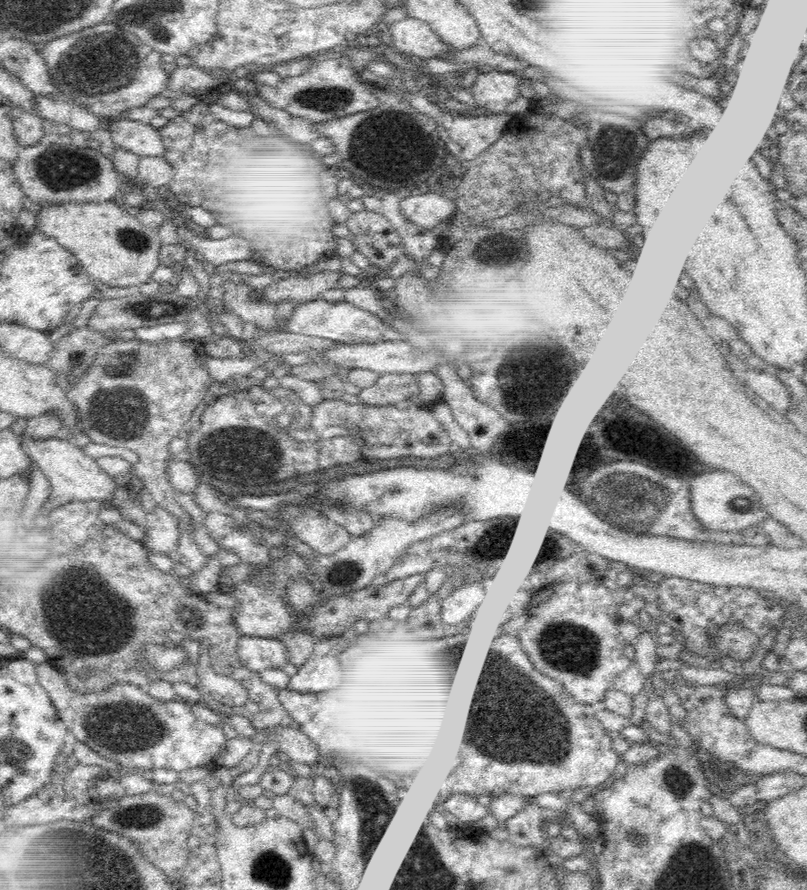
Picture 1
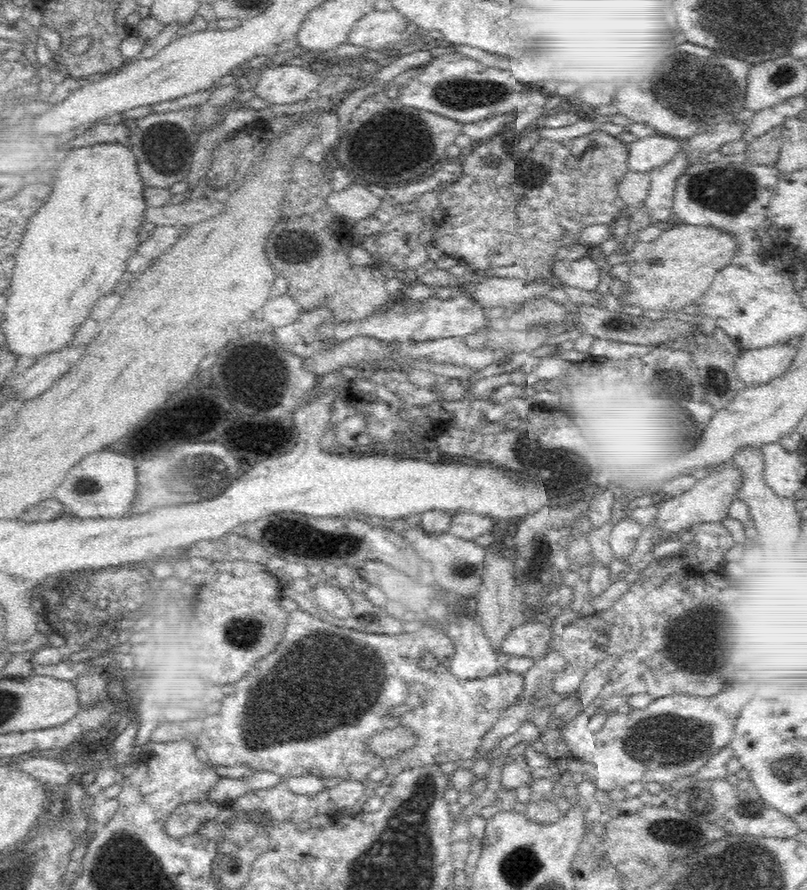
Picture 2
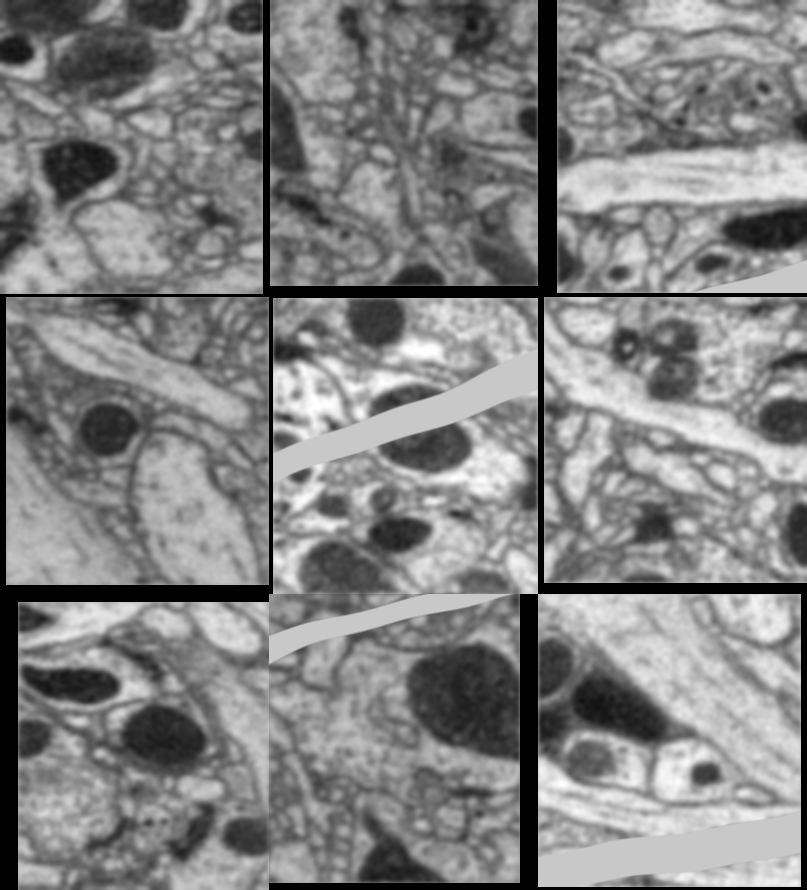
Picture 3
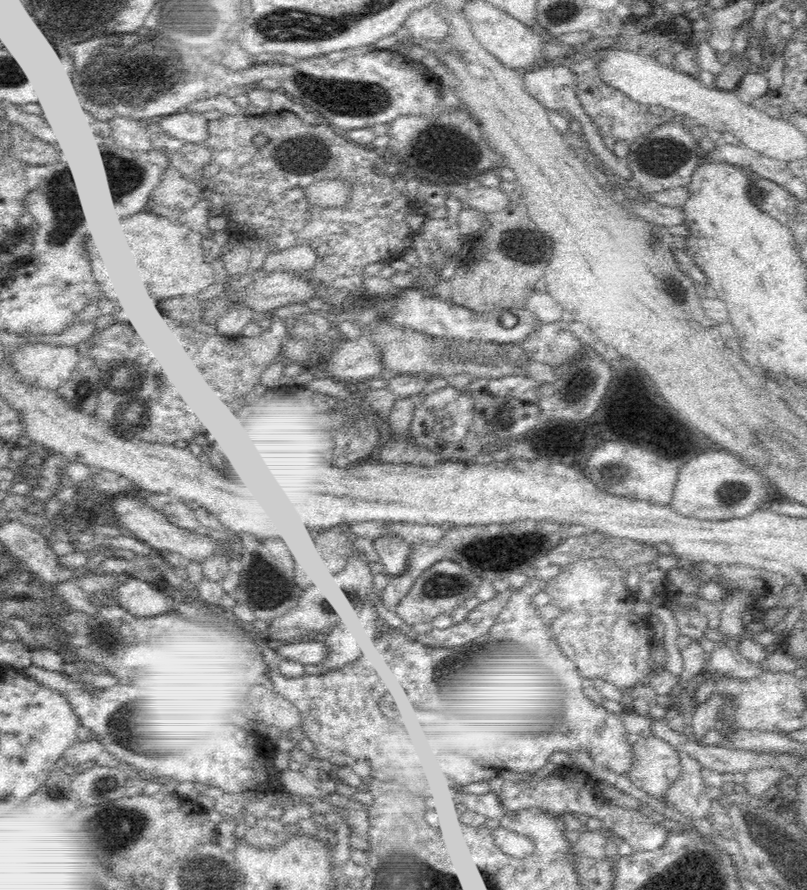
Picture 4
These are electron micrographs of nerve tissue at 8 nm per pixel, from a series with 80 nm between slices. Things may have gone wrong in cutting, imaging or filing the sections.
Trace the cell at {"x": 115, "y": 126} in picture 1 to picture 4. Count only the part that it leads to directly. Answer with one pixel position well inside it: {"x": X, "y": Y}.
{"x": 192, "y": 126}

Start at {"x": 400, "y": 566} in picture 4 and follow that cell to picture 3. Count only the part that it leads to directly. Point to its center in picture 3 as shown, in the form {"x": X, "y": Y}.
{"x": 660, "y": 226}

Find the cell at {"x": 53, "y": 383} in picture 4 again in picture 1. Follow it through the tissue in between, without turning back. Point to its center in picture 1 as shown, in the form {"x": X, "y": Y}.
{"x": 33, "y": 346}

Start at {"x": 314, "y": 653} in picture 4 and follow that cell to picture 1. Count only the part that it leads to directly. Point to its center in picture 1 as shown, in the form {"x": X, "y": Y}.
{"x": 258, "y": 654}

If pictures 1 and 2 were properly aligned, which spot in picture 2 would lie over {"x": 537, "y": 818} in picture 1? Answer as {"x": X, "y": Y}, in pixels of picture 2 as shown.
{"x": 279, "y": 801}

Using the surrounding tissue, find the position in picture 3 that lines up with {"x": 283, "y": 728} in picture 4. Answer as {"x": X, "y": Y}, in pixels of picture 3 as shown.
{"x": 273, "y": 736}

